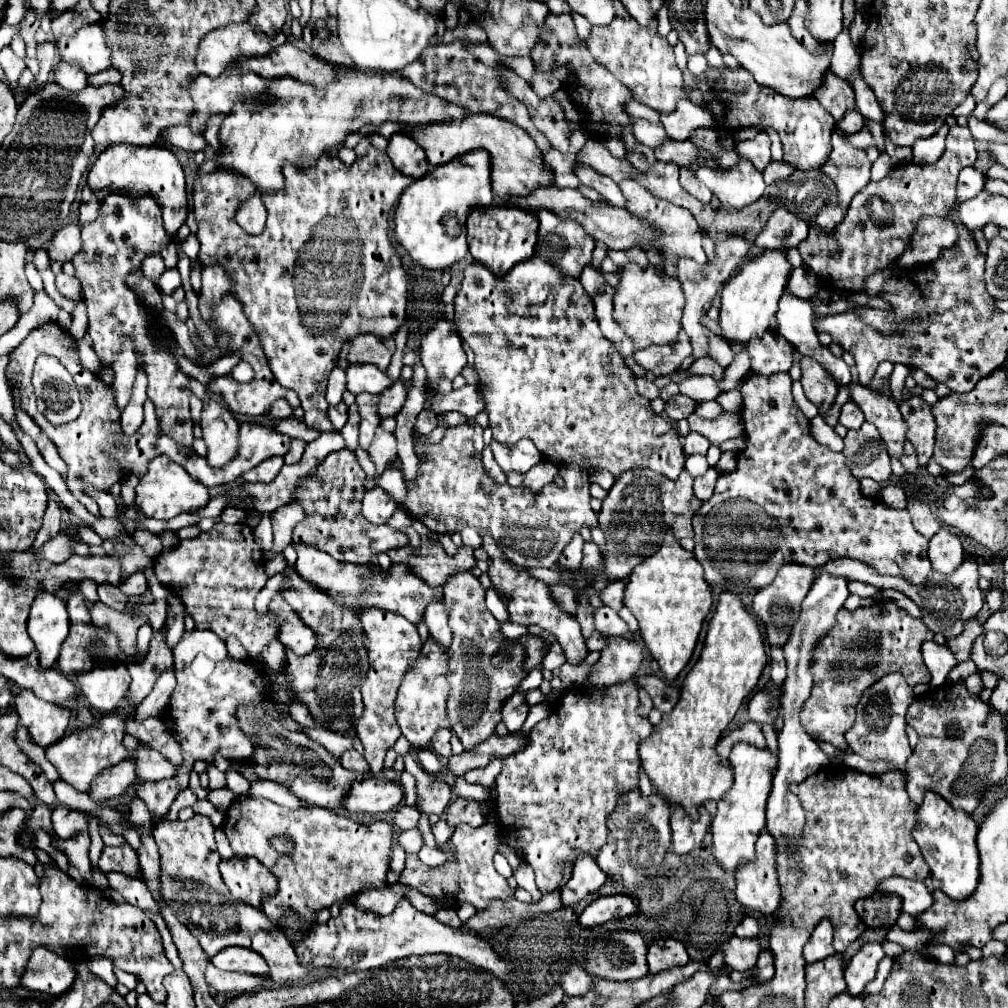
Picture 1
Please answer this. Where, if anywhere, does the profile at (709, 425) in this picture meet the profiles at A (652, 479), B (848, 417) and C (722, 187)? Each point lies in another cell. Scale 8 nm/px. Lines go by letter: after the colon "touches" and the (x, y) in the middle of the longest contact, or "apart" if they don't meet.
A: apart
B: apart
C: apart

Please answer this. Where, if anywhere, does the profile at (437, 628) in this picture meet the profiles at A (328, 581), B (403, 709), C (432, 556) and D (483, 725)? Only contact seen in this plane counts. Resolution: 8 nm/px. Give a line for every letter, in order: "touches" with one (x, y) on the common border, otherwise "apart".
A: touches (428, 603)
B: touches (438, 643)
C: apart
D: touches (448, 623)

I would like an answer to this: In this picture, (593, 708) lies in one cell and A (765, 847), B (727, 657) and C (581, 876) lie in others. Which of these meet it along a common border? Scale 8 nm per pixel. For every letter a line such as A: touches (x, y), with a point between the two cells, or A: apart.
A: apart
B: touches (640, 743)
C: touches (584, 854)

